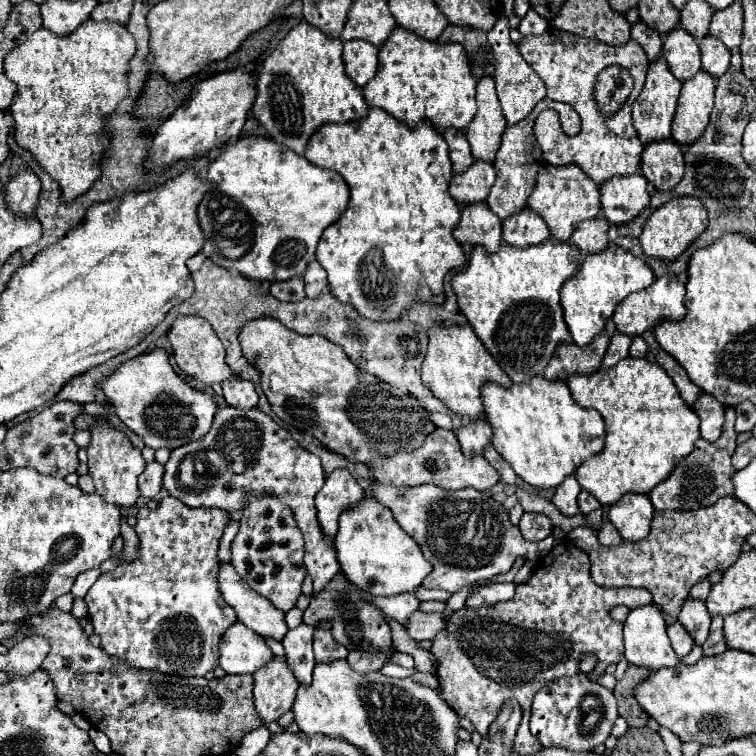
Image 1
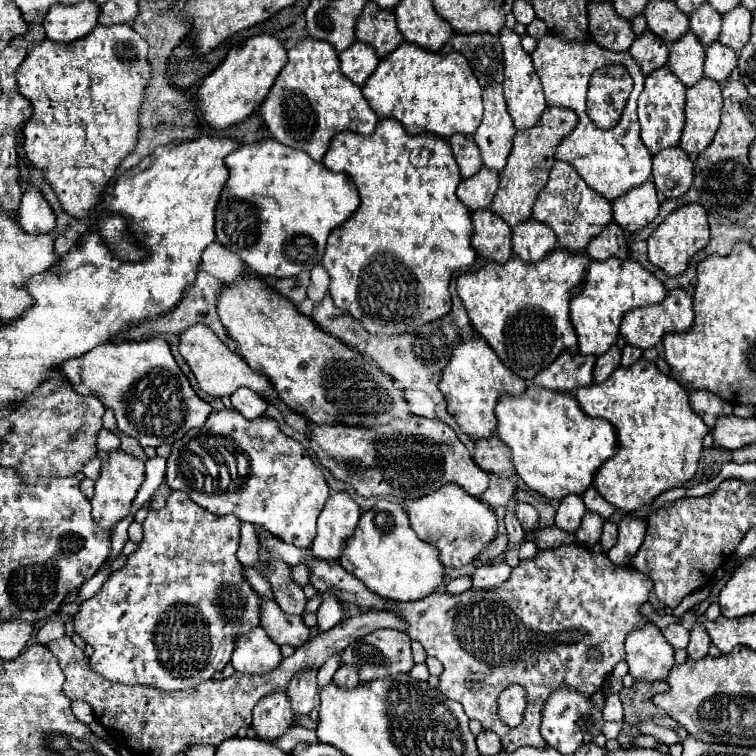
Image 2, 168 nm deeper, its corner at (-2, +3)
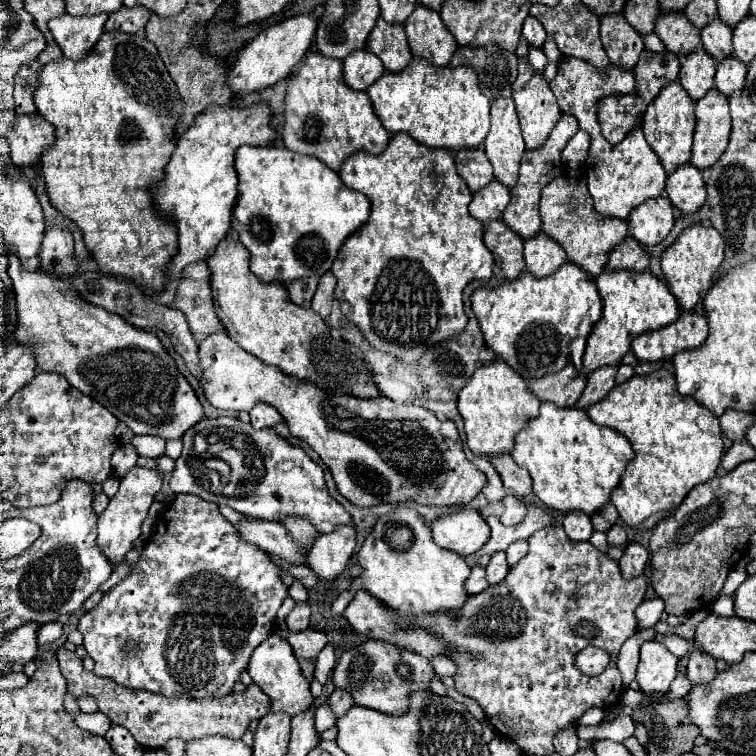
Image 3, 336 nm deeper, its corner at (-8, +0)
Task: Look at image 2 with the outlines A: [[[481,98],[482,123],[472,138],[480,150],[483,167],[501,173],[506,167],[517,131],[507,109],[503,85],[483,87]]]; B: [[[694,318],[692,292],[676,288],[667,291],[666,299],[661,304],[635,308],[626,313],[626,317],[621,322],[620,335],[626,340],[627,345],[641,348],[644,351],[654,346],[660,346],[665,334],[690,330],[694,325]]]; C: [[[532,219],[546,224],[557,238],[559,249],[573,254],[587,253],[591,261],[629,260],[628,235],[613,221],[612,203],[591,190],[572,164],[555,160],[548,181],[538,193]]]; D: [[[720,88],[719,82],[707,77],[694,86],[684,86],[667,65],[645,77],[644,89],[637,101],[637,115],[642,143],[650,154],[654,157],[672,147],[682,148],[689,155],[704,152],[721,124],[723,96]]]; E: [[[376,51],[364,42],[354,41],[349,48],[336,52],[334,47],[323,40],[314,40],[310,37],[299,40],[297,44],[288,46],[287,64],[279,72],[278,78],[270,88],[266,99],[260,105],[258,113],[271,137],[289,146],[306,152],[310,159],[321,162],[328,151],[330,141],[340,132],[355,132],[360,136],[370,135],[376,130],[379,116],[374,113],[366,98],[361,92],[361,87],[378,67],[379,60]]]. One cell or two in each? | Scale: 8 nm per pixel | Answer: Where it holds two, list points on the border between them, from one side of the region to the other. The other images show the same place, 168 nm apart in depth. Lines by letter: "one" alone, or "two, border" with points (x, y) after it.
A: one
B: one
C: two, border (613, 221), (608, 223), (586, 245), (585, 252)
D: two, border (687, 87), (684, 94), (685, 120), (679, 146)
E: two, border (339, 53), (339, 69), (360, 87)

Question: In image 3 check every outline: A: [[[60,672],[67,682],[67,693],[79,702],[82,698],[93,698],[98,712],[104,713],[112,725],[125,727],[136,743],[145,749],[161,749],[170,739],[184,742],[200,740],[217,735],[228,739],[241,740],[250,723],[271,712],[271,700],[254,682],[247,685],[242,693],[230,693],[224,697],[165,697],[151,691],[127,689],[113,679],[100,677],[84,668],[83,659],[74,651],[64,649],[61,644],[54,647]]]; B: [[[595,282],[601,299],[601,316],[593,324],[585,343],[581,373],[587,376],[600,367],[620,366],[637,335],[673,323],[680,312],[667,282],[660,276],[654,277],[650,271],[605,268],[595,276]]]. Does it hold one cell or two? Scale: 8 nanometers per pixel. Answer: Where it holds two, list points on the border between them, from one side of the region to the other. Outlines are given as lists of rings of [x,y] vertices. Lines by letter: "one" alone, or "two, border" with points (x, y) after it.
A: one
B: one

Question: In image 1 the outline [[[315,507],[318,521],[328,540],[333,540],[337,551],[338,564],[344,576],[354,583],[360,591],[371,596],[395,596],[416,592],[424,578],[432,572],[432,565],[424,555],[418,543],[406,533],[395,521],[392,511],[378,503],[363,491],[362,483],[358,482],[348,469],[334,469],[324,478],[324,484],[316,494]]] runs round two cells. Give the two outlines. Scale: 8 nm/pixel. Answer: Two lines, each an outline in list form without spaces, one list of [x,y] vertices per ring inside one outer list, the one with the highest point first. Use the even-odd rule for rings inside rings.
[[[334,469],[324,478],[324,484],[316,494],[315,507],[318,521],[328,540],[333,540],[339,526],[339,517],[346,508],[365,498],[362,483],[348,469]]]
[[[369,494],[342,512],[333,543],[341,572],[350,583],[371,596],[416,592],[424,578],[432,572],[433,567],[425,559],[418,543],[398,525],[392,511]]]

